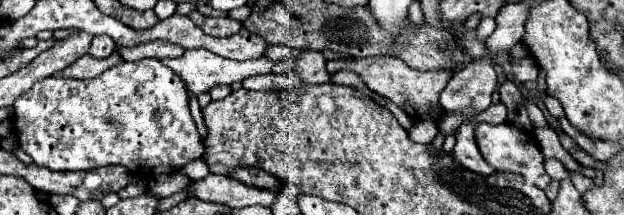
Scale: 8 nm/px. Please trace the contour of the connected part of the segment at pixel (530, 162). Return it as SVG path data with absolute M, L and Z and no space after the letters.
M479 123L475 127L475 141L477 147L483 155L483 159L495 167L497 171L511 171L523 175L527 181L535 183L539 189L545 189L551 181L551 177L543 169L543 155L535 143L535 137L531 133L525 133L511 123L501 123L501 125L489 125L489 123Z

